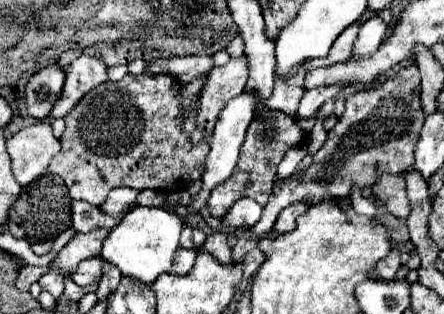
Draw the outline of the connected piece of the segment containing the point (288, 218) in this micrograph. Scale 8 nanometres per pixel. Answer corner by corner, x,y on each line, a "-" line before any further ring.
290,205
290,207
286,207
286,209
278,215
278,221
276,221
276,225
274,225
274,233
276,233
276,235
282,235
282,233
286,233
286,231
294,231
294,229
296,229
296,217
302,215
302,213
306,213
308,207
310,207
310,205

